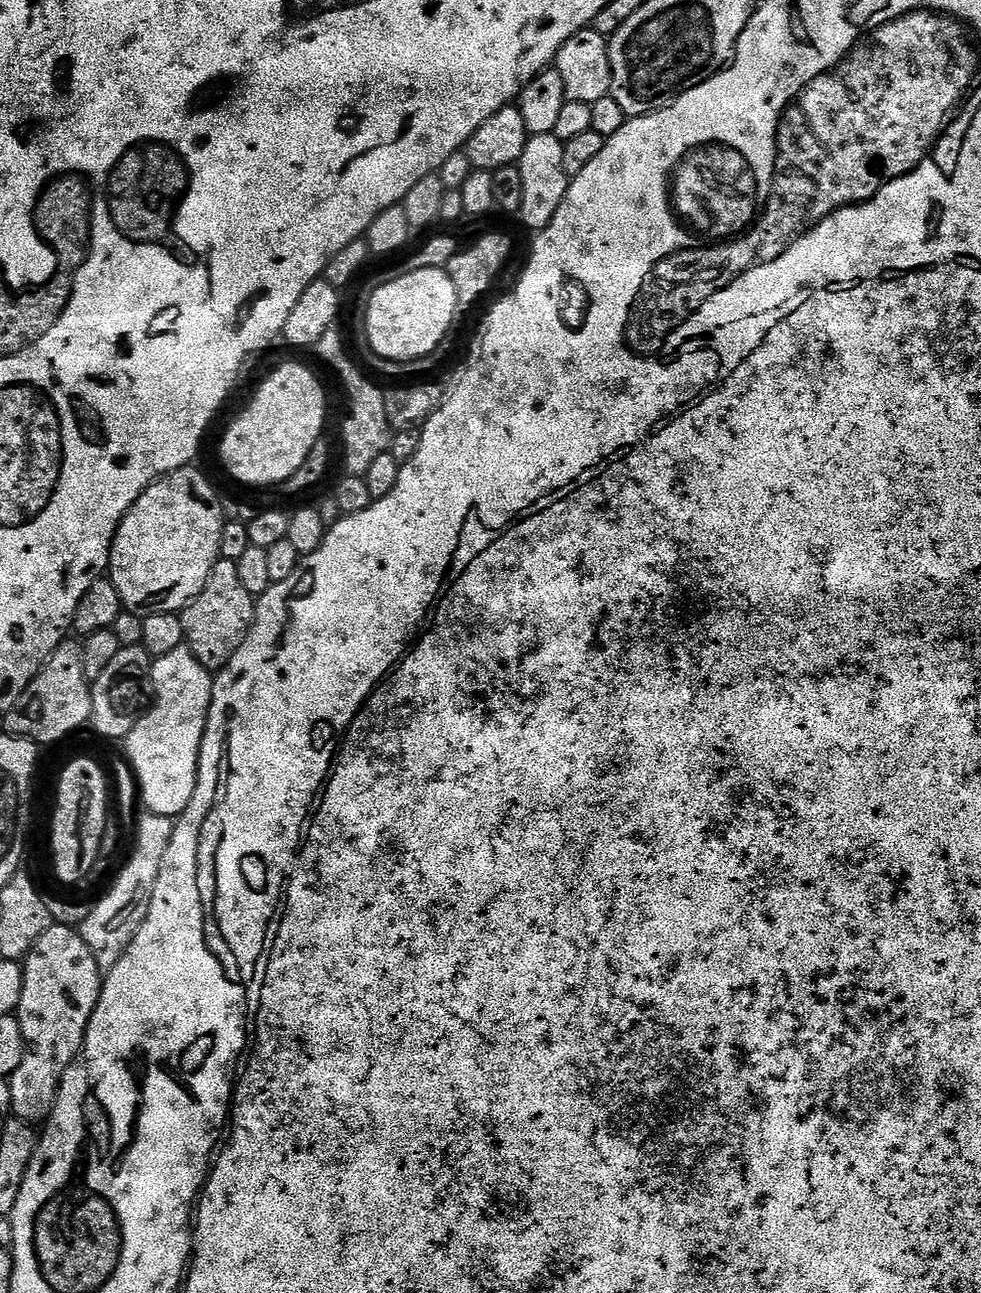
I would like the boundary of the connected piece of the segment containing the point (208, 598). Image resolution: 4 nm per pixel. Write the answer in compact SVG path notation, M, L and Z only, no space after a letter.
M217 560L214 570L210 570L210 578L206 578L206 586L183 608L179 617L184 644L207 672L215 674L228 665L256 618L256 600L242 587L236 561Z

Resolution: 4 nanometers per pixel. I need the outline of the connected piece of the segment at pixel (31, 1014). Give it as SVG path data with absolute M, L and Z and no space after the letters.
M52 923L34 942L32 951L24 957L24 985L22 986L22 1002L18 1019L22 1026L22 1038L26 1042L26 1054L22 1058L22 1066L14 1070L8 1080L10 1098L12 1099L12 1114L15 1119L33 1126L47 1121L56 1104L56 1095L60 1089L60 1079L66 1074L84 1046L84 1035L88 1029L90 1018L98 1006L102 973L98 962L94 962L94 954L90 954L90 946L82 942L79 931L71 924Z

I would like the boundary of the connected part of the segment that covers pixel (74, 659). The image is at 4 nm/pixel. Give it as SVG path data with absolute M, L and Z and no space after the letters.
M72 638L65 639L40 667L39 674L32 677L30 686L26 686L18 702L14 702L12 709L2 717L7 720L8 728L39 737L40 740L55 739L56 736L64 735L68 729L75 728L88 715L84 675L86 670L82 670L82 643Z

